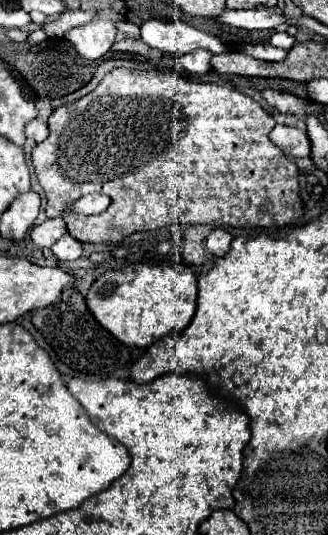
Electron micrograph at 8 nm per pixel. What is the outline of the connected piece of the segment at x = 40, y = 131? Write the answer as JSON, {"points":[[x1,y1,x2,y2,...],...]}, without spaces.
{"points":[[35,118,35,120,27,122,27,126,25,126,25,136,33,138,35,142,43,142,47,138,47,134,49,134,49,130,47,130,47,124,43,120]]}

